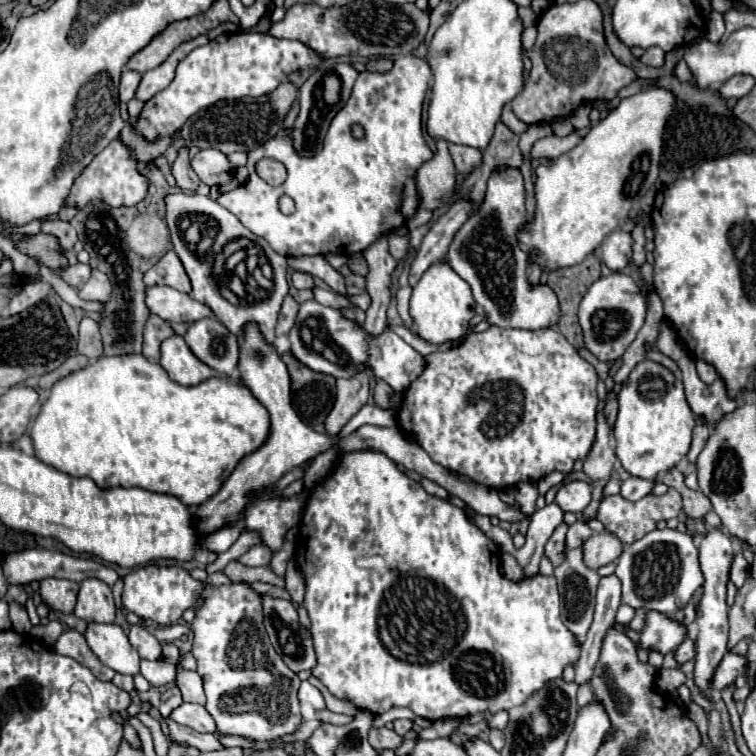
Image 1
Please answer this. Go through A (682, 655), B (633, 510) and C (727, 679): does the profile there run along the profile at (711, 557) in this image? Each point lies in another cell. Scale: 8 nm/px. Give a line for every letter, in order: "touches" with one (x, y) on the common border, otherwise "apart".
A: touches (694, 648)
B: apart
C: touches (714, 671)

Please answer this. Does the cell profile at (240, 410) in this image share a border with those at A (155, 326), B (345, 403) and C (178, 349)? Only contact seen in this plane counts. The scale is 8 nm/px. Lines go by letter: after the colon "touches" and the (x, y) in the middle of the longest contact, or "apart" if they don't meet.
A: touches (148, 358)
B: apart
C: touches (178, 382)

